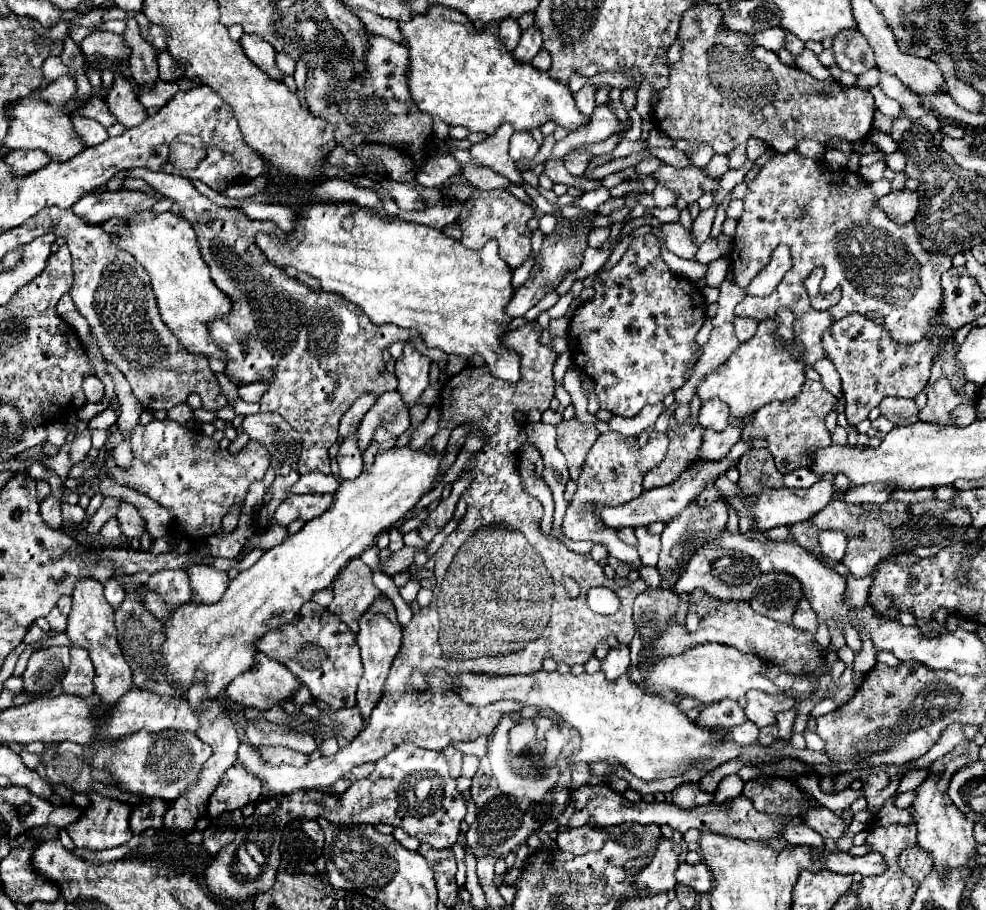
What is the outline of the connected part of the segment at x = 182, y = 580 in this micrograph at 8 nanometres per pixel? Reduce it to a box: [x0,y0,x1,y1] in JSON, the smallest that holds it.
[146,570,192,608]

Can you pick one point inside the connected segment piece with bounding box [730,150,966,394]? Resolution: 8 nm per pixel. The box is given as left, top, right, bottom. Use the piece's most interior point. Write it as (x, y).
(826, 218)

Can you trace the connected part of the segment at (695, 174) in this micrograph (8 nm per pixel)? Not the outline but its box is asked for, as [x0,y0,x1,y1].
[652,164,718,204]

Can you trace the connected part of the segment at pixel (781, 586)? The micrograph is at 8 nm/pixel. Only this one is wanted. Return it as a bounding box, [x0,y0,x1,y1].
[750,572,804,624]

